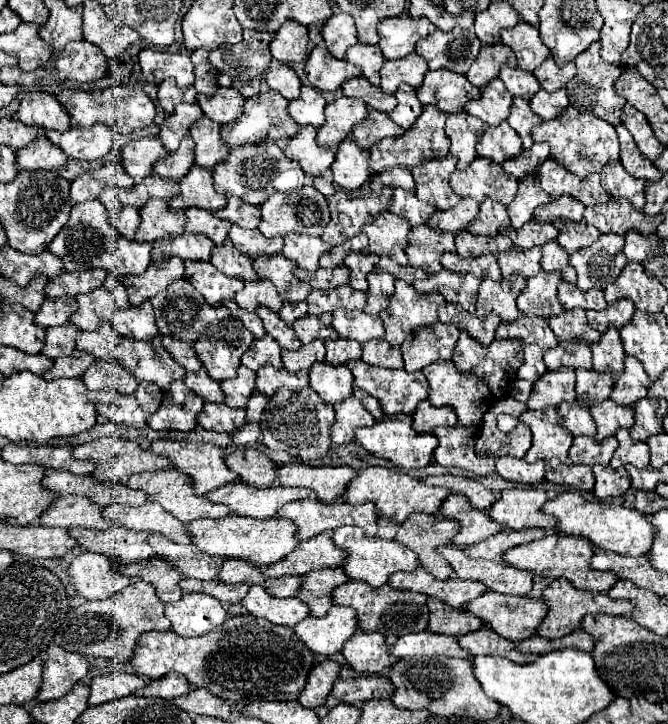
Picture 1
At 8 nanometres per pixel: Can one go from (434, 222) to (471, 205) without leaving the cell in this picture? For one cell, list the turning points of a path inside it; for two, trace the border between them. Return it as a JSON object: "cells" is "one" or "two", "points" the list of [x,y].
{"cells":"one","points":[[435,219],[471,213]]}

